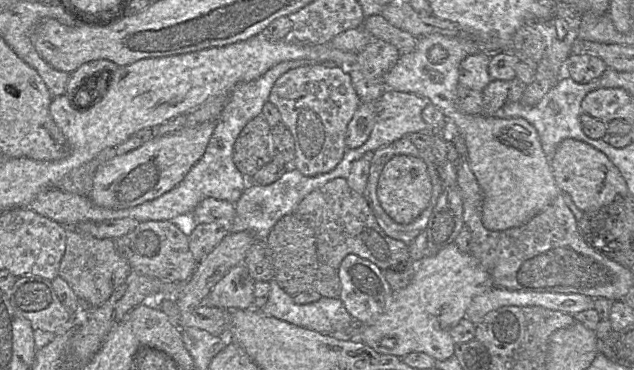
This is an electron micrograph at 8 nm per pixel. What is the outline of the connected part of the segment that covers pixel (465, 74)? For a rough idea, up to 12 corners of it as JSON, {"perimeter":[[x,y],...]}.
{"perimeter":[[477,51],[459,67],[459,84],[483,91],[491,54]]}

